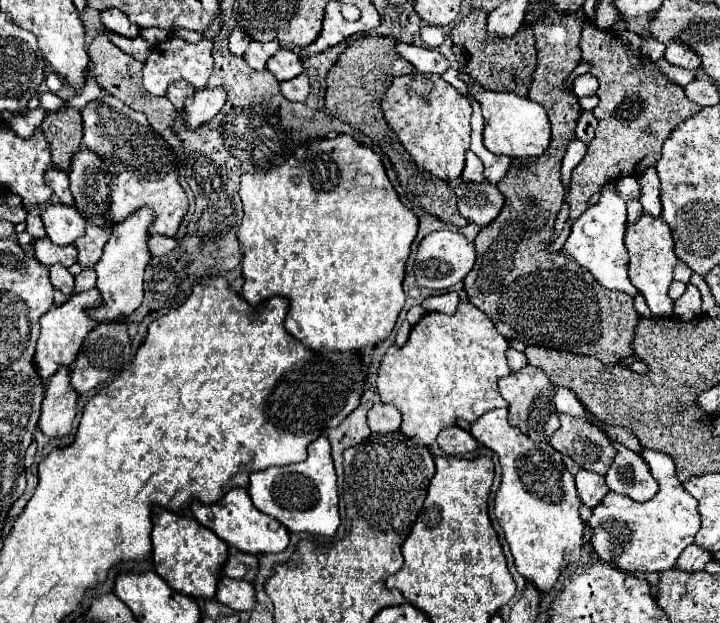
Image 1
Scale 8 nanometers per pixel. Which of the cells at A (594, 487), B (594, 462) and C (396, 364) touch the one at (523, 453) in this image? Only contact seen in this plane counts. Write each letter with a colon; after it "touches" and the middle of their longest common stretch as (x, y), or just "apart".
A: touches (576, 489)
B: touches (555, 448)
C: touches (488, 411)

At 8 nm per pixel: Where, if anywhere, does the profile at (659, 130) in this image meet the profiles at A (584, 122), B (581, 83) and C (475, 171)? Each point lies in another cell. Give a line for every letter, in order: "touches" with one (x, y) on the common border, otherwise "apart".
A: touches (596, 126)
B: touches (597, 81)
C: apart

